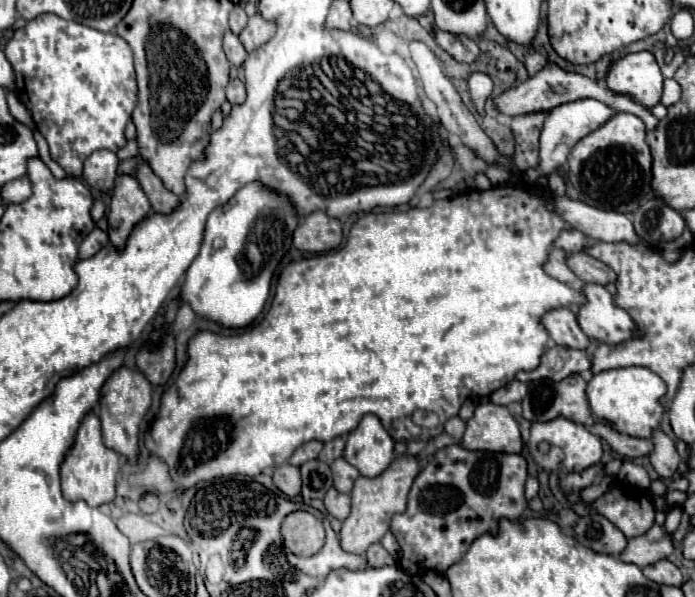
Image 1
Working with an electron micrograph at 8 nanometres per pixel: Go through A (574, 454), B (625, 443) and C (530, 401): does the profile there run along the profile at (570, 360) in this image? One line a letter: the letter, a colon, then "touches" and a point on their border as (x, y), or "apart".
A: apart
B: apart
C: touches (553, 379)

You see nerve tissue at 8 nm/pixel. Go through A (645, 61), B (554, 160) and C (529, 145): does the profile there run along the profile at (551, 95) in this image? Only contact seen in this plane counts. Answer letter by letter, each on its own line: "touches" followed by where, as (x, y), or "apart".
A: touches (627, 96)
B: touches (583, 99)
C: touches (529, 113)

